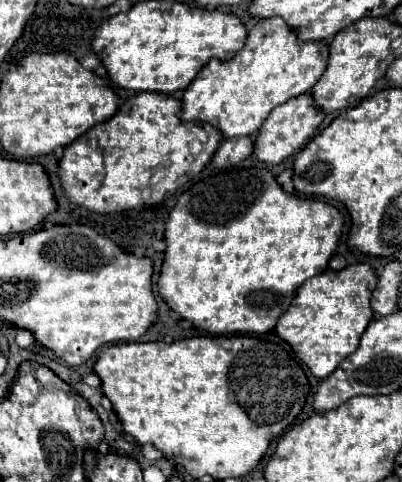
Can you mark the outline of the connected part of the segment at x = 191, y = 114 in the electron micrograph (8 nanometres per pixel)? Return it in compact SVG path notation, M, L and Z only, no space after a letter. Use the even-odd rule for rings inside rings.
M278 16L272 20L258 20L248 32L244 48L230 62L210 60L188 90L184 90L182 118L184 122L210 122L224 134L224 138L256 136L260 124L268 118L268 112L294 96L310 92L326 66L328 42L296 40L296 30L288 28Z

